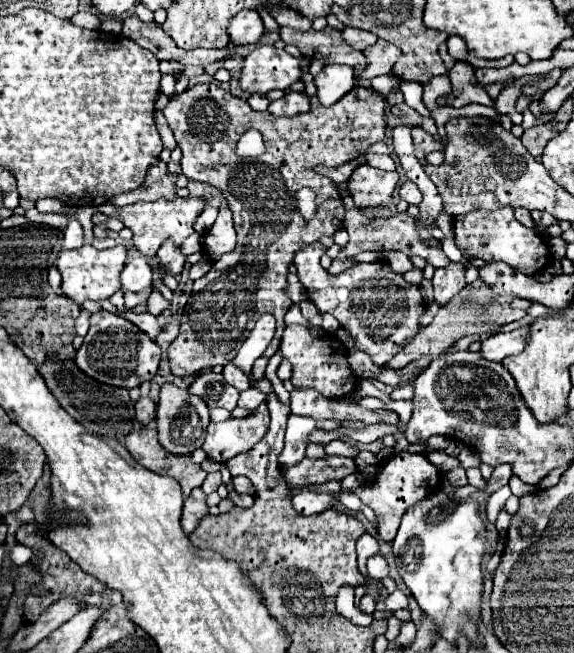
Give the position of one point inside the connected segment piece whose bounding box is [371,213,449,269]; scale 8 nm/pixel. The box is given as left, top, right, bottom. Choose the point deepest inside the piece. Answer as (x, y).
(398, 233)

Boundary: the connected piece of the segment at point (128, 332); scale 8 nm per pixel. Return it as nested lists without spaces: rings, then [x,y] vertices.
[[[101,309],[91,315],[91,327],[83,339],[81,349],[77,351],[75,363],[79,365],[81,371],[85,371],[89,377],[101,383],[111,383],[115,387],[131,389],[155,377],[159,359],[161,359],[161,349],[147,333],[143,333],[137,325],[133,325],[125,317]]]

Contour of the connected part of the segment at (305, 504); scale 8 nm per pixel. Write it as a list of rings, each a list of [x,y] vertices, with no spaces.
[[[303,491],[293,497],[293,507],[301,515],[315,515],[321,513],[329,507],[335,507],[339,503],[339,495],[327,495],[327,493],[313,493],[313,491]]]

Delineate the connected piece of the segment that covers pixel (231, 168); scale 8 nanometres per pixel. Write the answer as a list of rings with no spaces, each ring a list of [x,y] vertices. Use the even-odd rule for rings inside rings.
[[[215,83],[195,85],[179,97],[171,97],[163,113],[183,151],[181,171],[191,179],[211,183],[223,191],[233,211],[237,234],[235,251],[223,255],[205,277],[193,283],[181,323],[183,329],[179,339],[183,339],[183,343],[179,345],[173,341],[167,351],[171,373],[175,377],[193,377],[179,373],[203,373],[213,365],[227,365],[247,339],[251,323],[269,311],[277,319],[277,331],[267,353],[263,353],[253,365],[255,379],[265,375],[269,359],[279,351],[285,329],[283,317],[293,305],[285,293],[293,255],[323,235],[333,237],[343,227],[345,219],[345,205],[337,185],[327,175],[319,175],[315,167],[349,163],[361,149],[381,141],[387,133],[383,111],[383,95],[359,85],[333,107],[323,107],[311,97],[311,111],[295,117],[275,117],[269,111],[253,111],[247,101],[233,97]],[[247,129],[261,131],[267,145],[267,151],[251,161],[237,159],[233,151],[235,143]],[[305,185],[315,189],[319,205],[317,215],[311,221],[305,221],[299,215],[295,203],[297,189]]]

